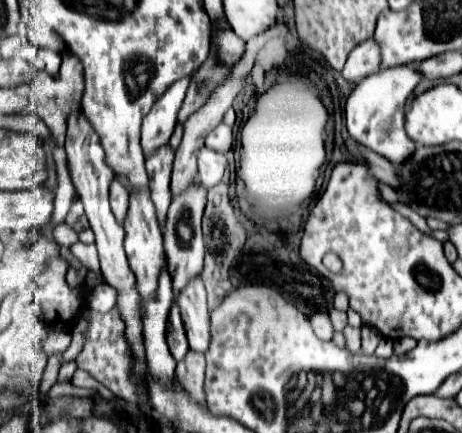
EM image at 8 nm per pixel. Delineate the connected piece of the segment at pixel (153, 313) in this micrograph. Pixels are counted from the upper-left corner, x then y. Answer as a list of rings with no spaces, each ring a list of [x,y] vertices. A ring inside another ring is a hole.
[[[168,272],[160,278],[160,294],[148,302],[148,318],[144,318],[144,338],[146,338],[146,360],[152,374],[160,374],[164,382],[174,376],[176,362],[166,346],[166,318],[172,304],[172,280]]]

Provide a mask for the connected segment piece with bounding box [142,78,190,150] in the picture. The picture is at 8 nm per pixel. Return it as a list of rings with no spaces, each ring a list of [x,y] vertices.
[[[182,78],[168,86],[168,90],[154,102],[152,110],[142,120],[142,148],[152,150],[156,142],[168,142],[178,122],[178,110],[182,106],[190,78]]]

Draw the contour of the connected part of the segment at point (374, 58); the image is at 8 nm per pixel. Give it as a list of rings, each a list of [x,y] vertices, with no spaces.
[[[372,38],[360,42],[348,56],[342,76],[346,82],[358,84],[362,78],[380,70],[380,50],[376,50],[376,42]]]

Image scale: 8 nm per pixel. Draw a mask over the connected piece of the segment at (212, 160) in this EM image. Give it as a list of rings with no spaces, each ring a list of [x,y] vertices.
[[[206,146],[198,150],[198,174],[200,174],[200,182],[204,184],[204,188],[212,188],[216,182],[220,182],[226,166],[228,162],[224,154],[214,152]]]

